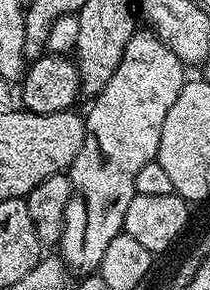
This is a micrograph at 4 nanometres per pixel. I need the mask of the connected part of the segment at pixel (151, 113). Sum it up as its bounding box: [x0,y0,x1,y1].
[57,31,185,274]

